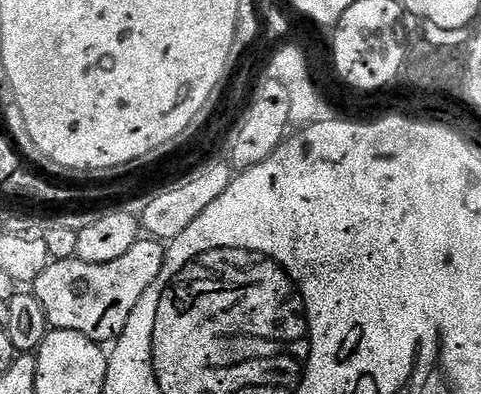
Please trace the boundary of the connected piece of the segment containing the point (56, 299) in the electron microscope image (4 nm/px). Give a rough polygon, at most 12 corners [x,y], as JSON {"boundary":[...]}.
{"boundary":[[167,245],[55,259],[32,285],[51,329],[117,340]]}

